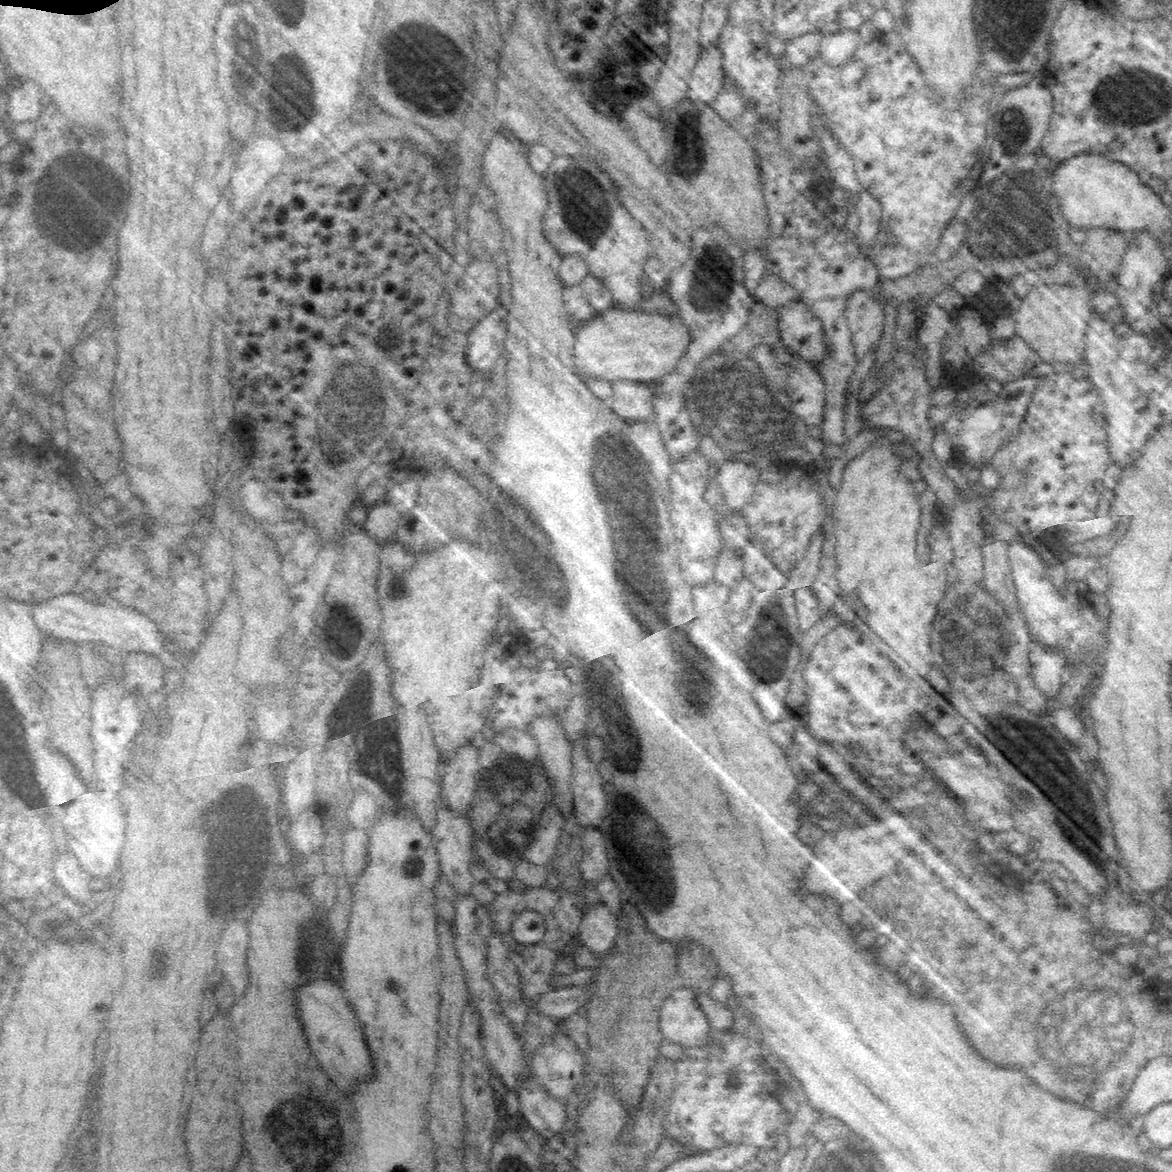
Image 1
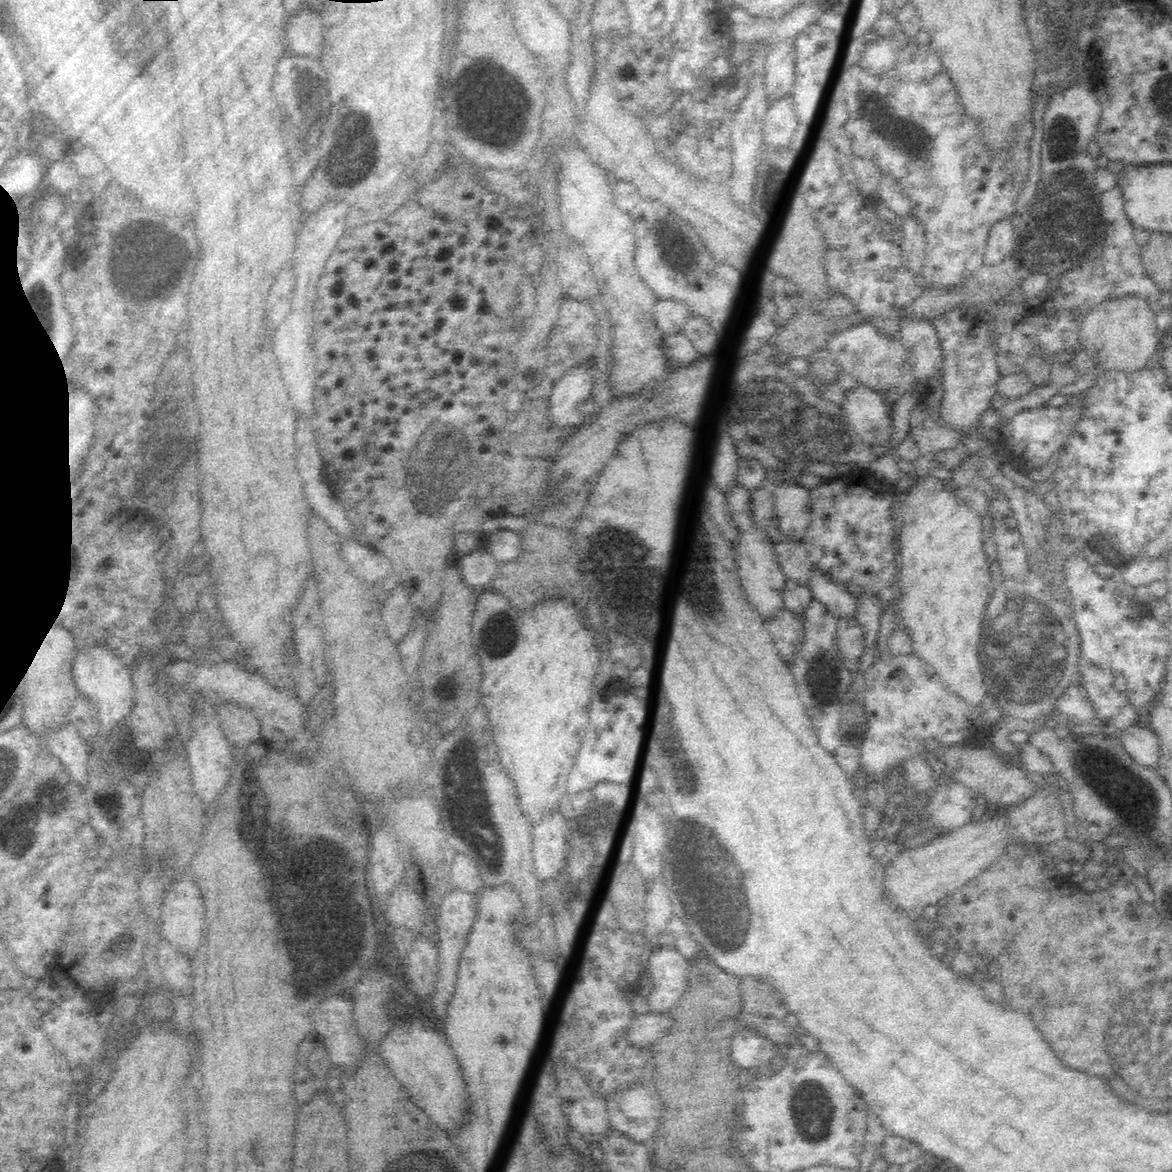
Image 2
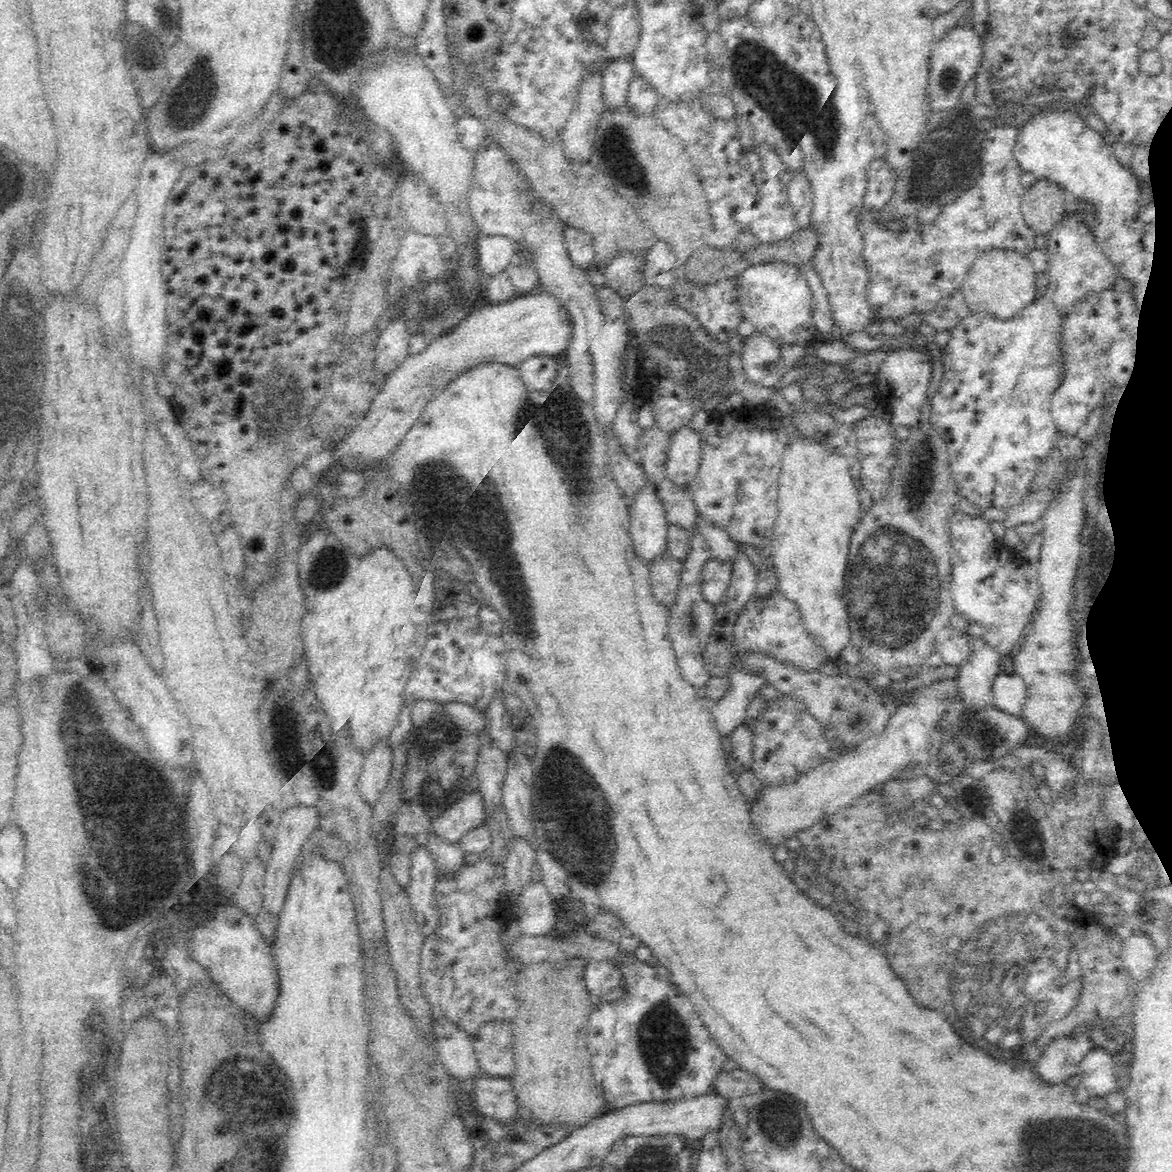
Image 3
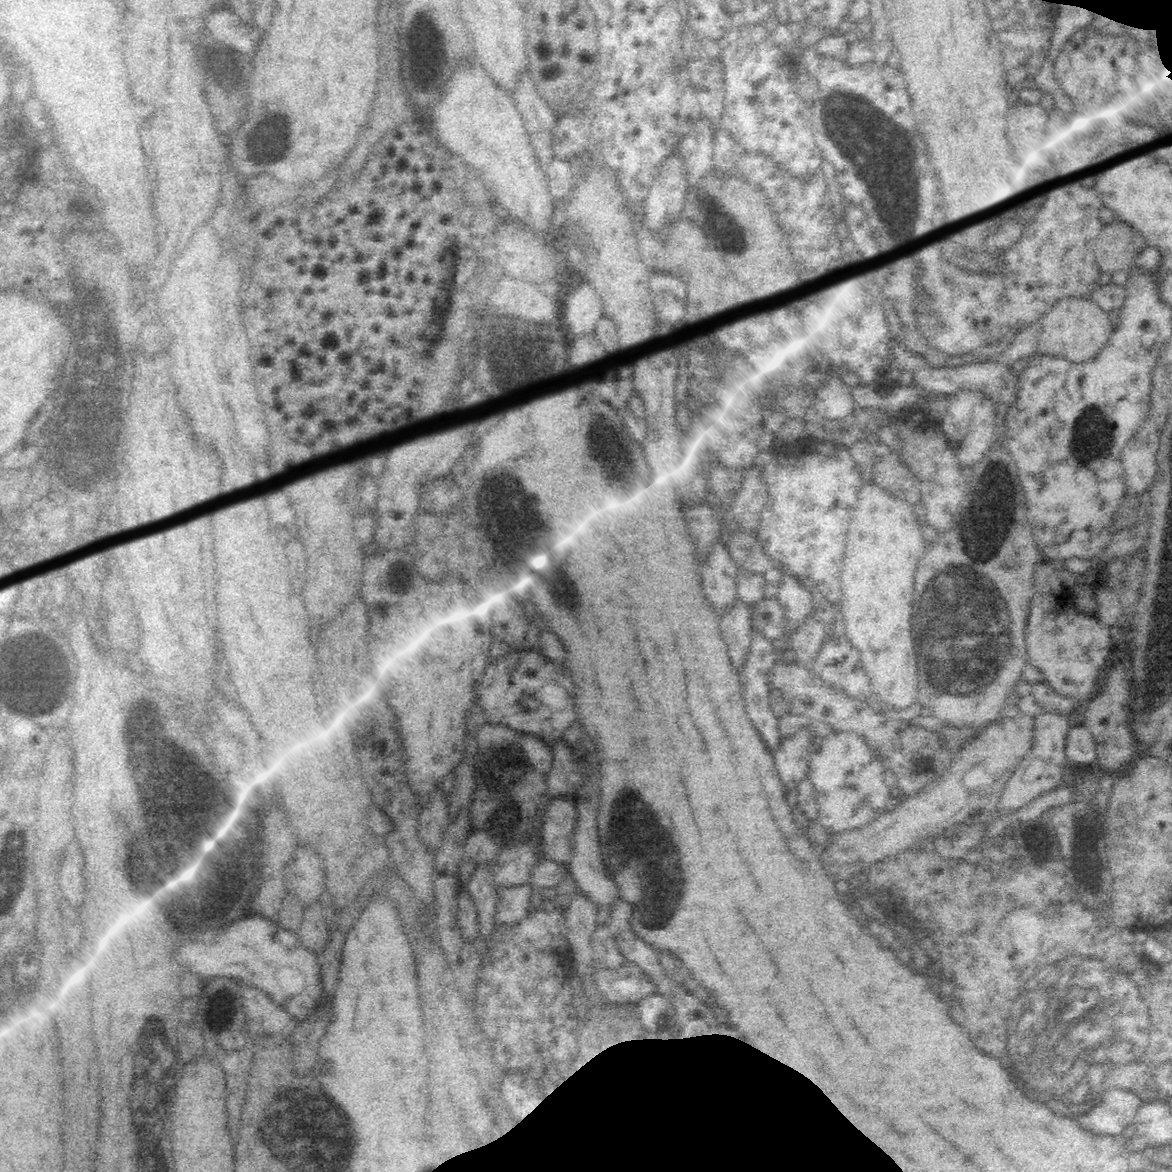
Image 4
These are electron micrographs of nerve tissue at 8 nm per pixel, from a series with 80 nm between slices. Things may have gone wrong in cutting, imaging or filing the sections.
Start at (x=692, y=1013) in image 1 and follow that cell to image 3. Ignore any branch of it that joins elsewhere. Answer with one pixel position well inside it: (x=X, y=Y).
(x=600, y=975)

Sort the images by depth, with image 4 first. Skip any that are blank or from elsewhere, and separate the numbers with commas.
4, 3, 2, 1

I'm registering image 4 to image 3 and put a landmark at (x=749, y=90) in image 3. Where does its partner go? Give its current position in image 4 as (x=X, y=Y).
(x=839, y=138)

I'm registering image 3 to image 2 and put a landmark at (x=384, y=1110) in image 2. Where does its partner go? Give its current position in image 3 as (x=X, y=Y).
(x=209, y=1017)

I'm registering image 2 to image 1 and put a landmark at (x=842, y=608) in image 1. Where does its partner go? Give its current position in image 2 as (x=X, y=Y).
(x=892, y=627)

